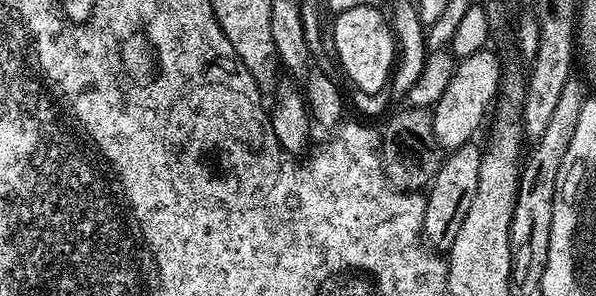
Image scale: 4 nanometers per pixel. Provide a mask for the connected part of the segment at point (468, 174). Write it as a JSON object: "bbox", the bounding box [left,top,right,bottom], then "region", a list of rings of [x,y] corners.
{"bbox":[422,141,484,252],"region":[[[472,141],[450,152],[444,158],[441,169],[435,174],[435,179],[426,192],[427,204],[422,238],[426,246],[436,252],[450,251],[453,240],[457,238],[457,229],[461,229],[461,221],[465,221],[465,213],[469,213],[469,205],[473,205],[473,197],[477,193],[477,177],[481,177],[481,161],[484,154],[477,144],[478,142]]]}

